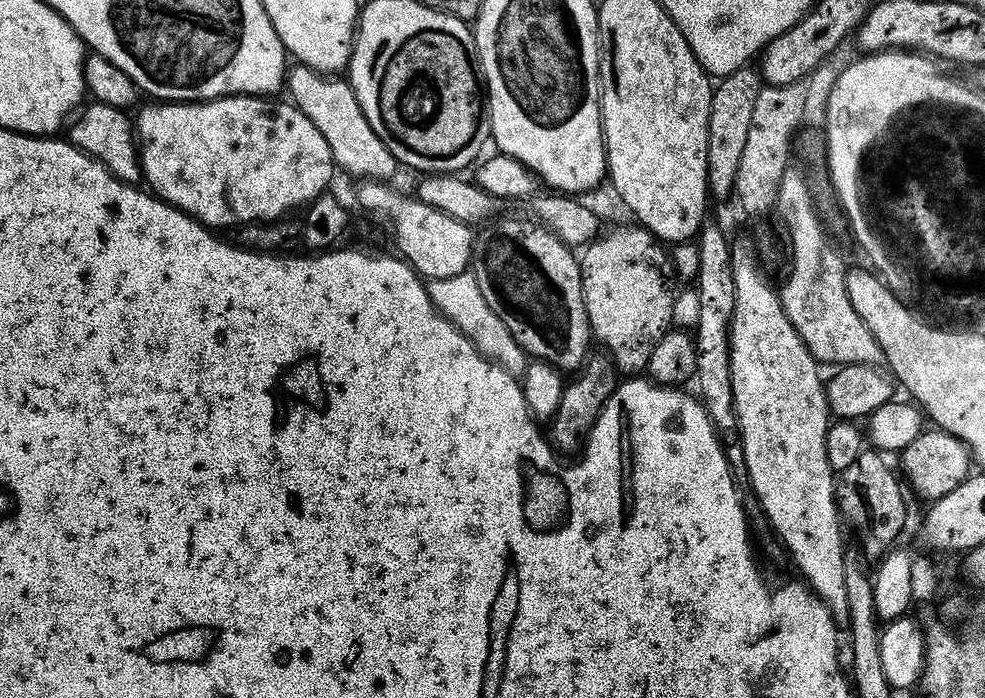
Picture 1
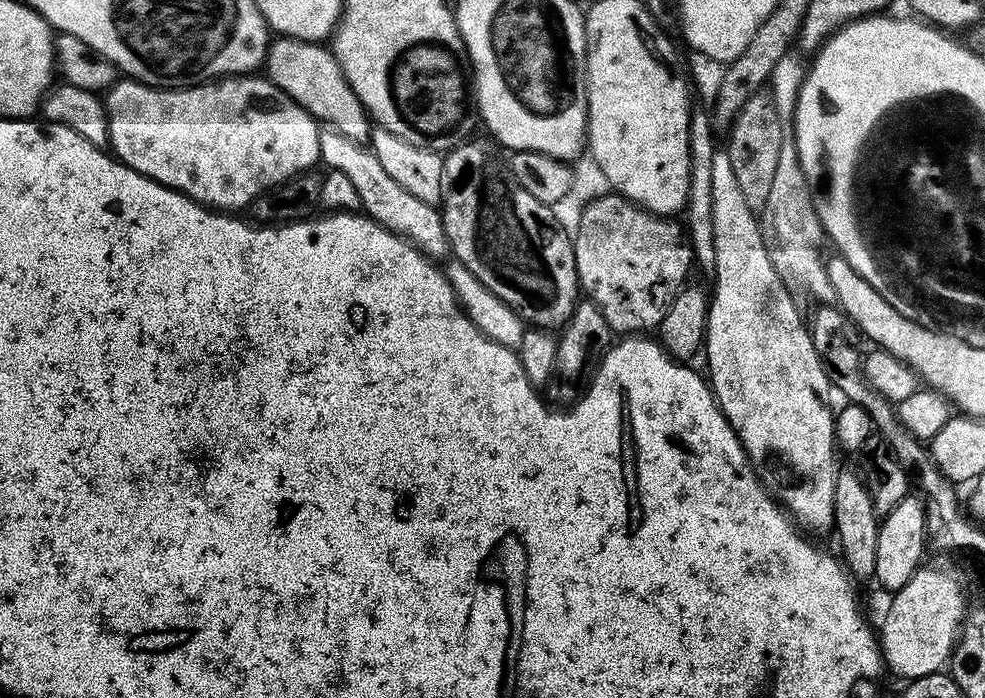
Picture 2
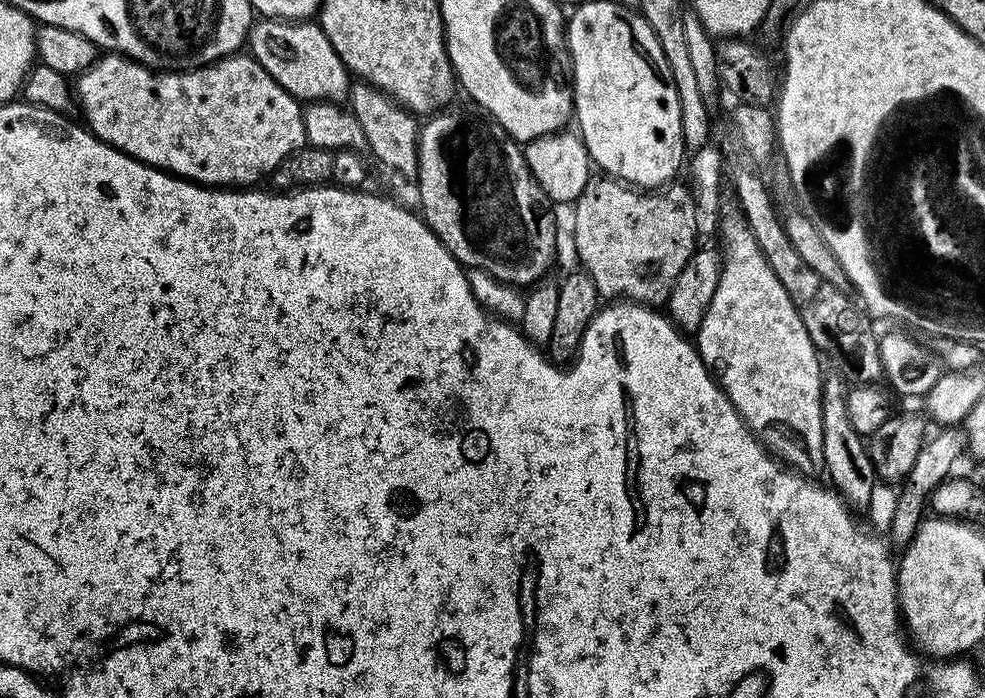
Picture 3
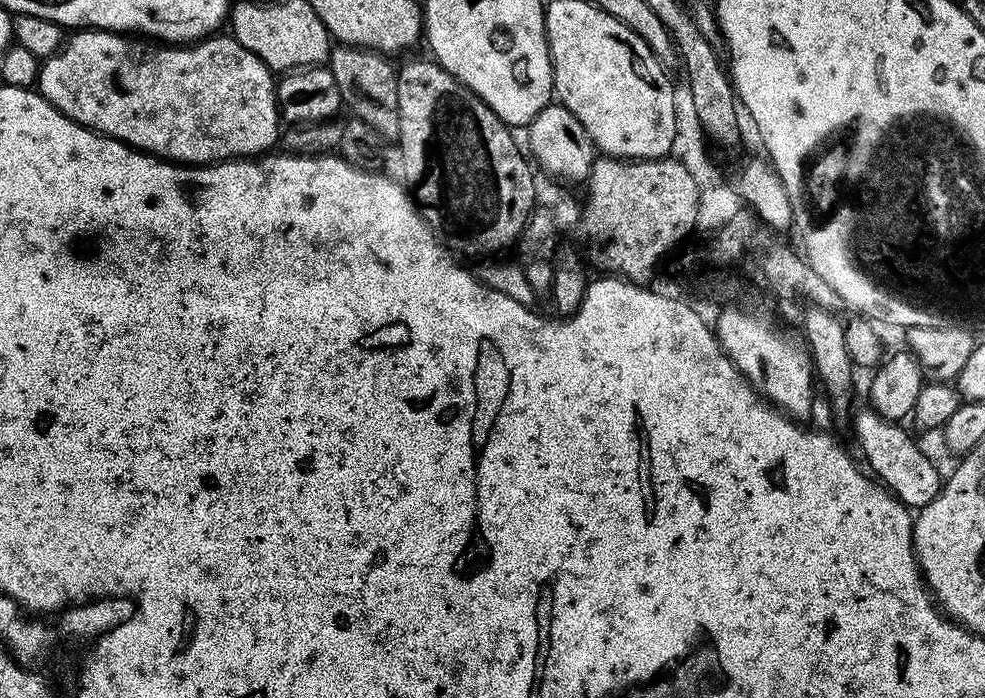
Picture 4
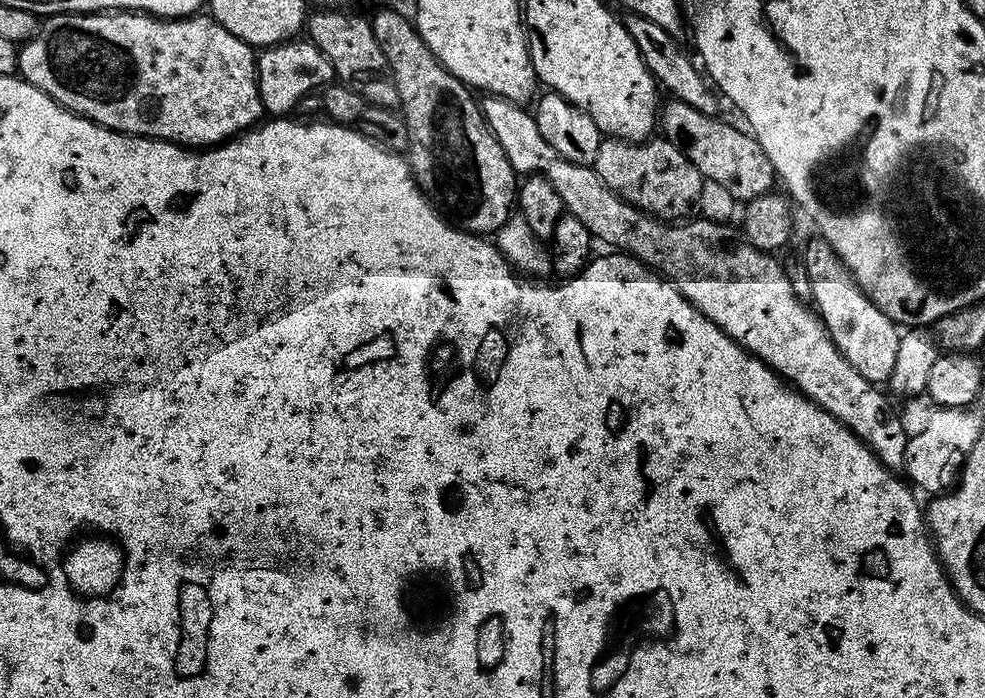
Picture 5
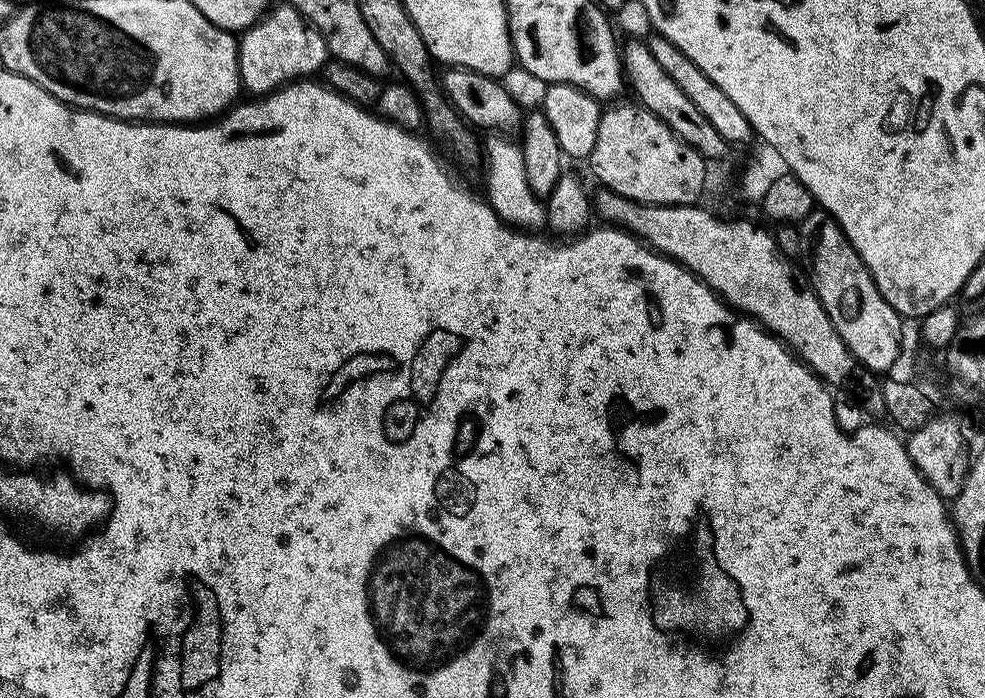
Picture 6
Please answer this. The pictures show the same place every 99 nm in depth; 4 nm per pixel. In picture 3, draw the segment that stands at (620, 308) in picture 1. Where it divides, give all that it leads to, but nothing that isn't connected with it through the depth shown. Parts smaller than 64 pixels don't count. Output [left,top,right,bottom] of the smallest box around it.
[571,174,700,305]

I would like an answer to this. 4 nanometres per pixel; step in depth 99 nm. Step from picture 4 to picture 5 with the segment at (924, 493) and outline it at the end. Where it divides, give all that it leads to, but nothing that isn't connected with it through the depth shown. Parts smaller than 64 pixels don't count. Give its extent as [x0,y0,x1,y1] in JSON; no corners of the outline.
[480,94,910,468]

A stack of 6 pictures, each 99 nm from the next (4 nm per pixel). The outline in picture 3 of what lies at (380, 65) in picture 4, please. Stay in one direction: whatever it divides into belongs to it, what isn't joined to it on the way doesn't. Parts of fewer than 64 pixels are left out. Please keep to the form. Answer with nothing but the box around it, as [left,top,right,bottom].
[346,82,420,177]

